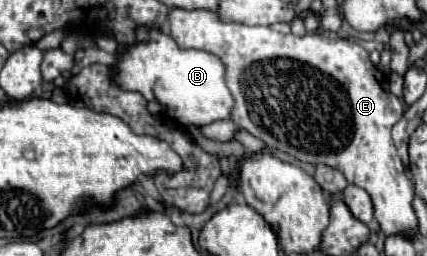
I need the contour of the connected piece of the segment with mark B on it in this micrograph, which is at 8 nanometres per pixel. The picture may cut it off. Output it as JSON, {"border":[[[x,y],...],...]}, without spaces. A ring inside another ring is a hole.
{"border":[[[139,27],[137,43],[125,47],[119,55],[121,63],[115,65],[115,83],[127,91],[139,91],[147,101],[157,101],[165,107],[167,115],[181,125],[209,125],[213,121],[229,119],[233,111],[233,97],[225,85],[225,65],[213,53],[199,49],[179,49],[171,35],[161,33],[159,29]]]}

